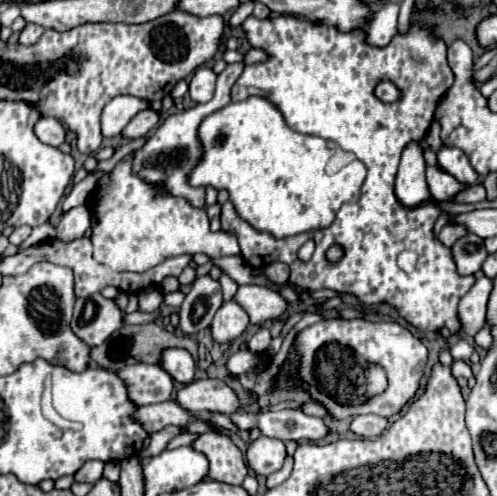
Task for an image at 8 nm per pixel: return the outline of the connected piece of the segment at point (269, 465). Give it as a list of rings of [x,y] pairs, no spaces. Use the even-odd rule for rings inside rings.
[[[258,437],[248,445],[248,465],[254,473],[268,477],[270,473],[278,471],[286,459],[286,447],[280,439],[272,437]]]

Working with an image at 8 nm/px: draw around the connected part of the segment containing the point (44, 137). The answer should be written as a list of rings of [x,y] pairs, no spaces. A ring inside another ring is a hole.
[[[42,117],[36,127],[34,127],[34,133],[38,135],[38,139],[46,145],[52,145],[52,147],[58,147],[64,143],[66,139],[66,127],[54,119],[54,117]]]

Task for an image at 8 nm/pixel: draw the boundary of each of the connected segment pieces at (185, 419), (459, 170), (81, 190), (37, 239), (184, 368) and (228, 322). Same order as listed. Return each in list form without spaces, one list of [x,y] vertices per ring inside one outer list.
[[[166,401],[166,403],[154,403],[138,409],[138,423],[146,427],[148,433],[156,433],[168,425],[188,425],[196,421],[196,415],[192,415],[188,409],[178,405],[176,401]]]
[[[442,145],[436,155],[438,155],[438,165],[444,171],[448,171],[450,175],[454,175],[458,181],[462,181],[466,185],[480,183],[480,175],[470,167],[470,161],[466,159],[466,155],[462,155],[460,149]]]
[[[90,171],[80,183],[76,183],[74,187],[72,187],[72,191],[64,197],[64,203],[62,203],[62,209],[64,211],[68,211],[68,209],[72,209],[72,207],[76,207],[76,205],[82,205],[84,201],[86,201],[86,197],[96,189],[96,185],[98,185],[98,181],[104,177],[104,171]]]
[[[48,221],[48,223],[32,229],[30,237],[20,245],[20,251],[26,249],[26,247],[30,247],[30,245],[34,245],[34,243],[42,243],[42,241],[46,241],[46,239],[50,239],[50,237],[52,237],[52,223]]]
[[[166,349],[162,353],[162,369],[168,371],[178,383],[188,385],[194,381],[196,375],[196,361],[192,359],[192,355],[184,349]]]
[[[234,299],[224,301],[212,321],[212,335],[218,343],[234,341],[236,337],[240,337],[244,333],[244,329],[248,325],[250,325],[248,313]]]

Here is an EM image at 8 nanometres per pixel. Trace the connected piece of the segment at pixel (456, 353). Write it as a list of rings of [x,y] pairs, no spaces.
[[[460,339],[458,343],[452,345],[450,353],[452,353],[454,359],[470,359],[470,355],[474,353],[474,345],[468,343],[468,341],[464,341],[464,339]]]

